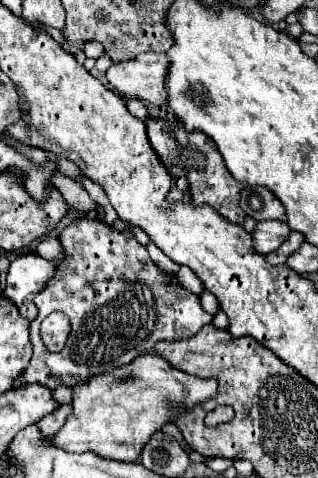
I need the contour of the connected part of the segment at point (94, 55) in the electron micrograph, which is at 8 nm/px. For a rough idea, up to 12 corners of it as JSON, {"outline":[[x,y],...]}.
{"outline":[[97,41],[83,45],[87,58],[97,60],[104,48]]}

